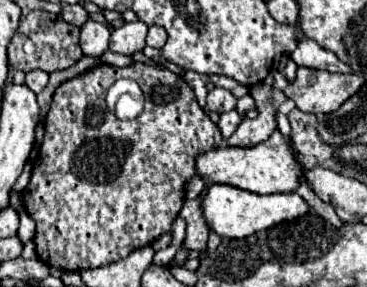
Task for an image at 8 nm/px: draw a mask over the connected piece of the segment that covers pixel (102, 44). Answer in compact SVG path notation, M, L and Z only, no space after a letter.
M89 20L85 26L81 26L81 50L85 56L89 58L99 58L105 50L107 50L107 44L109 44L109 28L95 22L95 20Z

